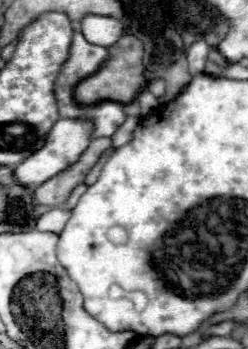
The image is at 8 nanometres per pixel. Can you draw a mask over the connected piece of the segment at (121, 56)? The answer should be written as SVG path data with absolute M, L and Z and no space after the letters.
M136 37L120 39L116 45L110 47L108 61L94 75L82 79L76 85L76 91L74 91L76 103L78 105L86 105L86 107L96 105L100 101L118 101L118 103L124 103L124 105L130 103L148 85L142 57L144 57L144 45L142 45L140 39L136 39Z

